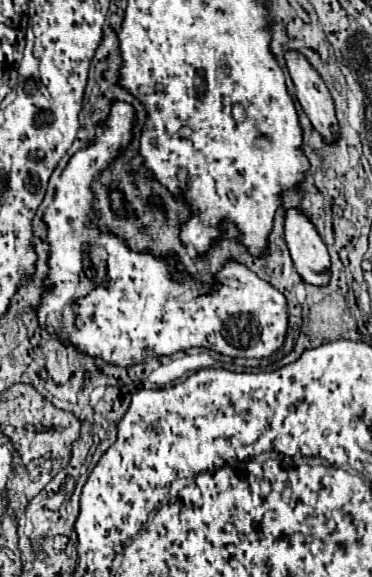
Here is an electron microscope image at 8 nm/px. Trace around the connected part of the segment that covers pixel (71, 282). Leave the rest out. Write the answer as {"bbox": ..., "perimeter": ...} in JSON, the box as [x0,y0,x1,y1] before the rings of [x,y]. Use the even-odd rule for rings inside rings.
{"bbox":[37,102,287,366],"perimeter":[[[115,102],[107,128],[97,132],[97,138],[89,148],[79,150],[69,160],[59,178],[55,200],[43,218],[47,222],[47,240],[51,244],[49,280],[45,280],[45,286],[51,288],[43,294],[37,309],[39,324],[57,334],[69,330],[63,324],[63,312],[59,312],[61,316],[48,314],[51,310],[55,314],[57,308],[71,306],[75,314],[71,342],[81,352],[99,356],[115,366],[141,362],[145,350],[153,350],[157,356],[169,356],[191,346],[203,346],[233,358],[271,356],[285,340],[287,300],[269,282],[257,278],[249,268],[229,262],[211,286],[197,284],[195,280],[179,284],[169,276],[173,266],[163,258],[133,254],[119,238],[113,234],[101,234],[91,226],[91,182],[97,172],[119,154],[119,148],[131,140],[131,128],[133,108],[125,102]],[[93,258],[99,258],[99,262],[105,264],[107,280],[87,296],[73,300],[79,278],[83,276],[83,262],[91,266]]]}

